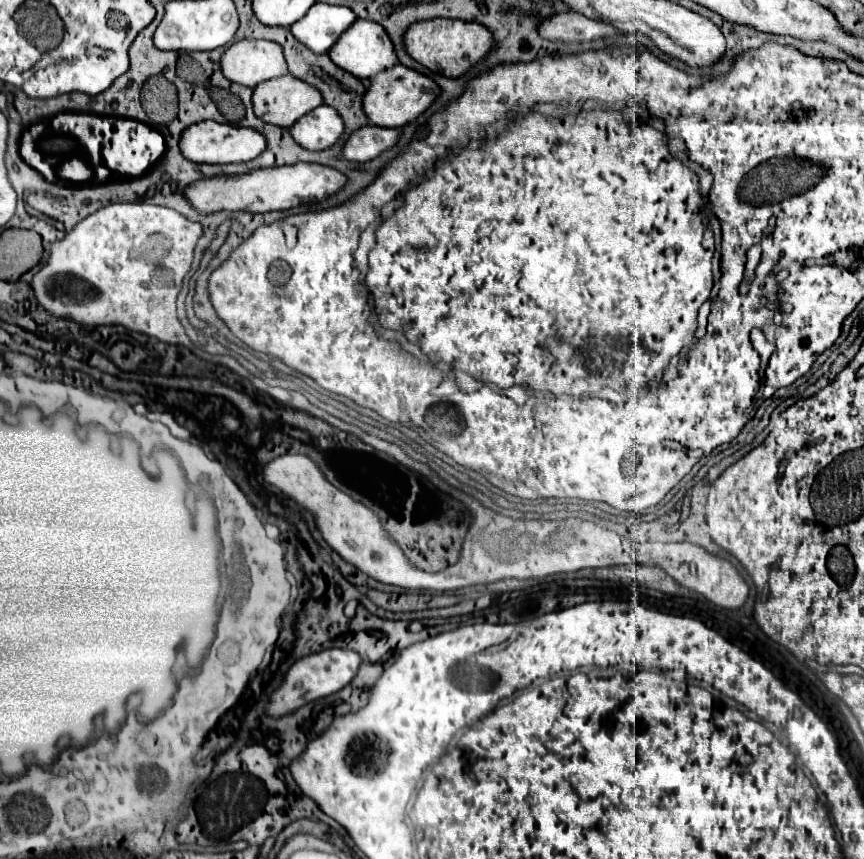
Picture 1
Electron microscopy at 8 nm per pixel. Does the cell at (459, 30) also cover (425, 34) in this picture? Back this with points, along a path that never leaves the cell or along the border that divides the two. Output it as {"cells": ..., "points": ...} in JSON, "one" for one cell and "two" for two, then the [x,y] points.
{"cells":"one","points":[[440,36]]}

